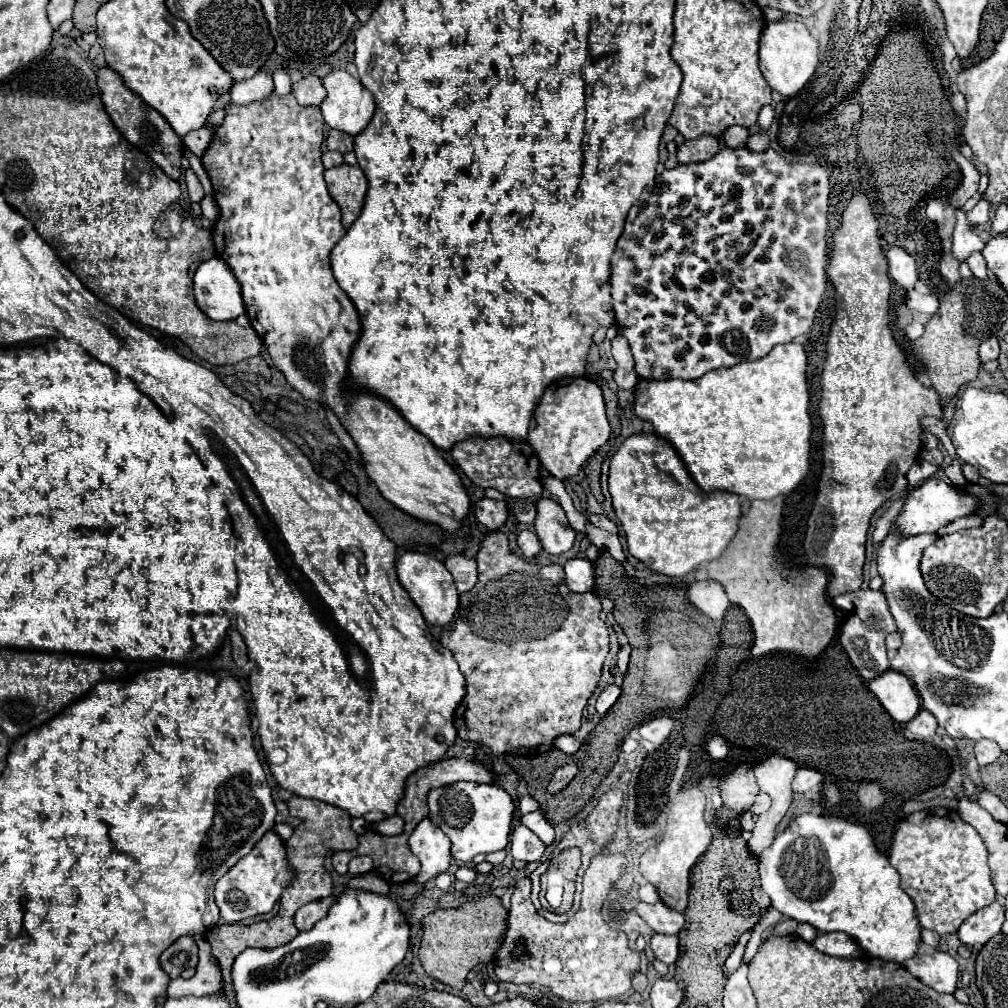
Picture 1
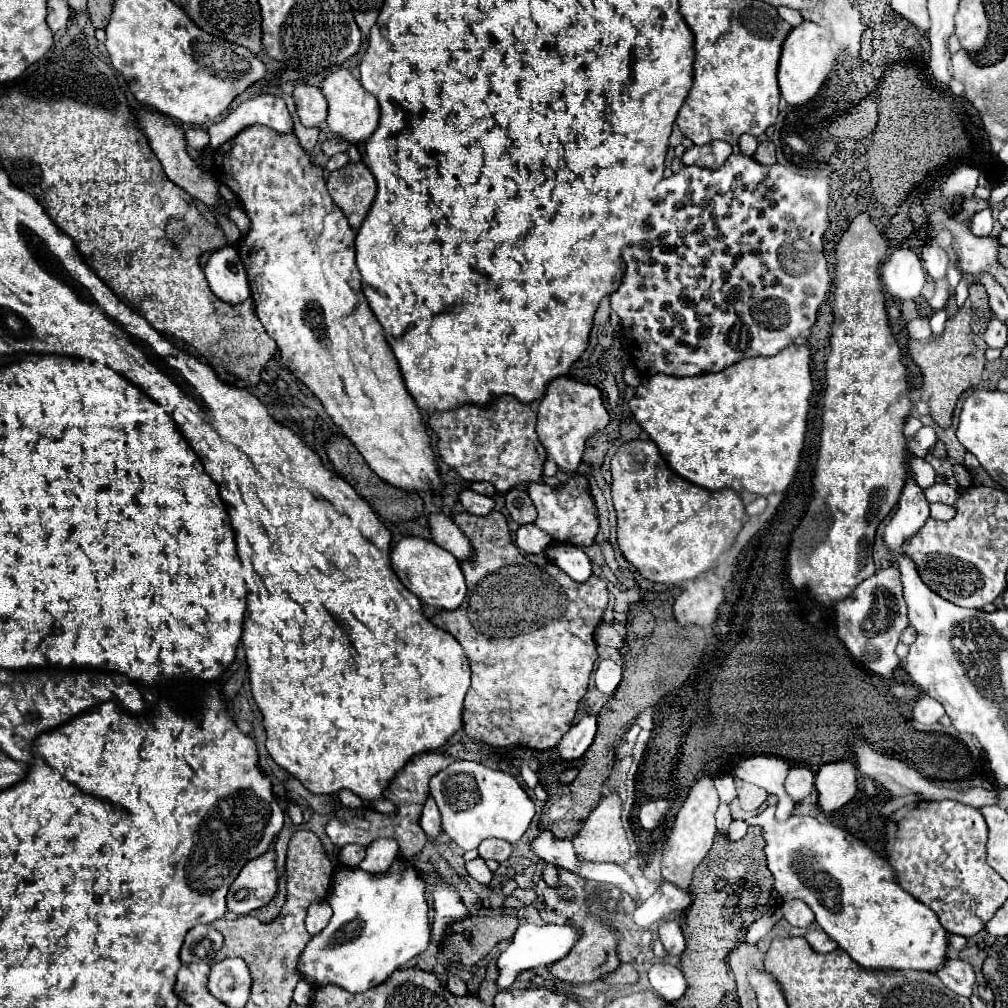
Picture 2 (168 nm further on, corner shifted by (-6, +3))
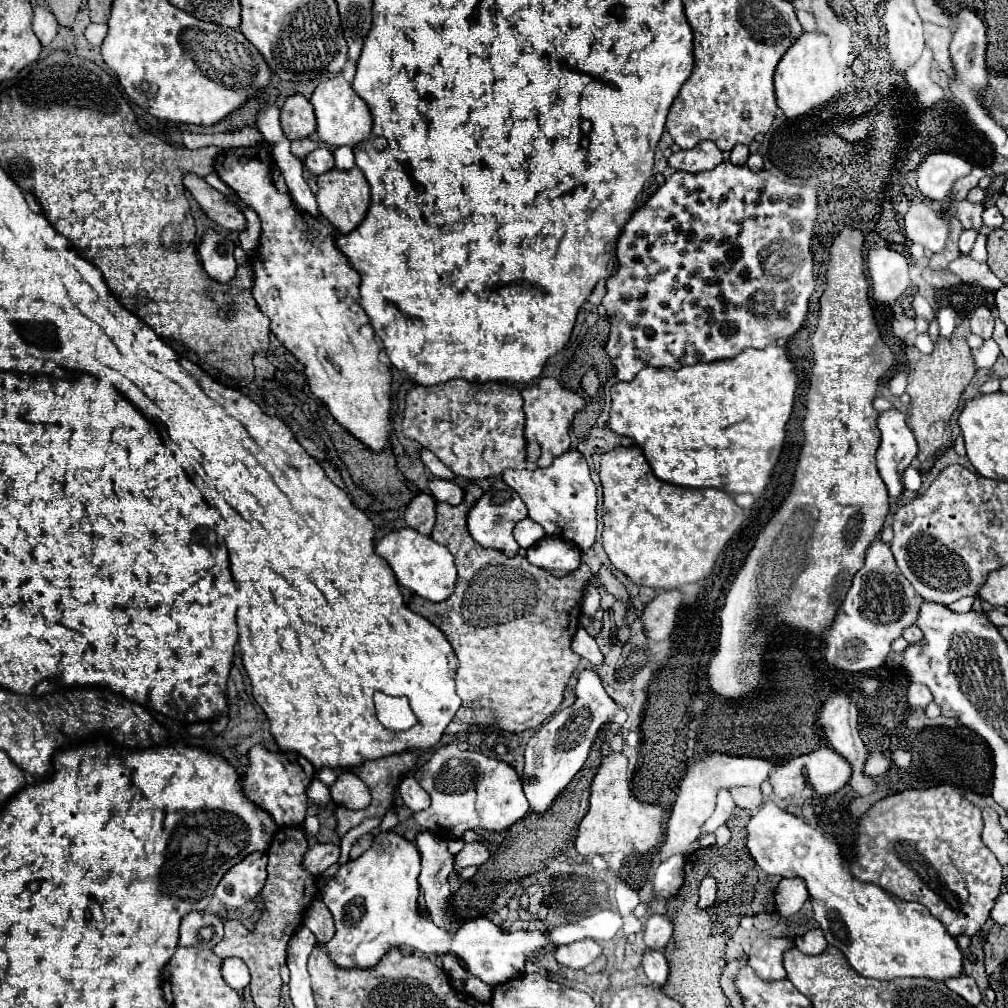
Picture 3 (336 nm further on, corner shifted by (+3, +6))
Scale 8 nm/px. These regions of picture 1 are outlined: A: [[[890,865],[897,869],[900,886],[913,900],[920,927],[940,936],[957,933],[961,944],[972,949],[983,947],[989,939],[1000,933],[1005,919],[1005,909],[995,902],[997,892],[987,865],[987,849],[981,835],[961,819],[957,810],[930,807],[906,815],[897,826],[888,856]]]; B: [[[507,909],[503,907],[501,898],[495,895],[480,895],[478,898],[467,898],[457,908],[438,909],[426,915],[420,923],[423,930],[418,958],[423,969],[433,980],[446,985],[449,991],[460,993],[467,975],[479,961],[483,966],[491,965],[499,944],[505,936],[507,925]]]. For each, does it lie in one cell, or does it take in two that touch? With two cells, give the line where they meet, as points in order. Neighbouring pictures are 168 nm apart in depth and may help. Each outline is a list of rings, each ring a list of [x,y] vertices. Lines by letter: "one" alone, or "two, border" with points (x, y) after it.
A: two, border (994, 902), (973, 912), (958, 927), (956, 932)
B: one

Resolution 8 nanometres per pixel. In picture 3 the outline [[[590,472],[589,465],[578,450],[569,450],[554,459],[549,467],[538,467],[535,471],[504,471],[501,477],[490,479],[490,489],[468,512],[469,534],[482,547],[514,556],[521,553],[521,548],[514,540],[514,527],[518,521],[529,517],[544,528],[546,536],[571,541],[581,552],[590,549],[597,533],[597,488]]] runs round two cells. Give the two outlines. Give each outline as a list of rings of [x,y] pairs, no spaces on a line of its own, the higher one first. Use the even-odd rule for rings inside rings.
[[[569,450],[566,454],[554,459],[549,467],[538,467],[535,471],[529,471],[529,469],[506,470],[501,478],[520,495],[522,501],[526,504],[528,517],[544,528],[546,536],[571,541],[575,546],[578,546],[581,552],[584,552],[594,545],[597,533],[597,488],[592,481],[592,477],[590,477],[590,472],[589,465],[584,460],[582,453],[578,450]]]
[[[497,477],[490,480],[490,489],[482,494],[478,502],[468,512],[469,534],[482,547],[496,549],[505,555],[514,556],[514,554],[521,553],[521,548],[514,540],[513,530],[518,521],[528,517],[527,507],[520,495],[505,483],[503,478]]]

